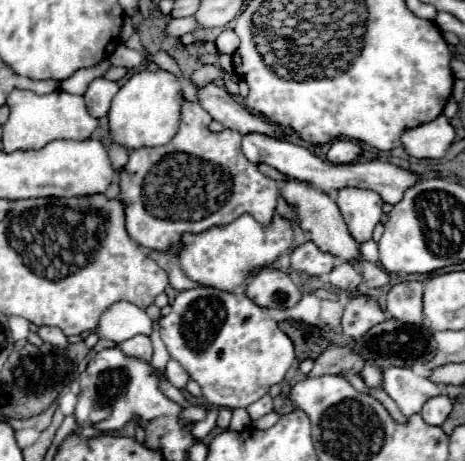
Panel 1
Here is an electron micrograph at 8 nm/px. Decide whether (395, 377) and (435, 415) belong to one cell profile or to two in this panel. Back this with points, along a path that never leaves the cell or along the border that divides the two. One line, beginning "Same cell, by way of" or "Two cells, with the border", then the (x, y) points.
Two cells, with the border (421, 413), (423, 405), (429, 399), (432, 399), (432, 396), (437, 396), (440, 394)

